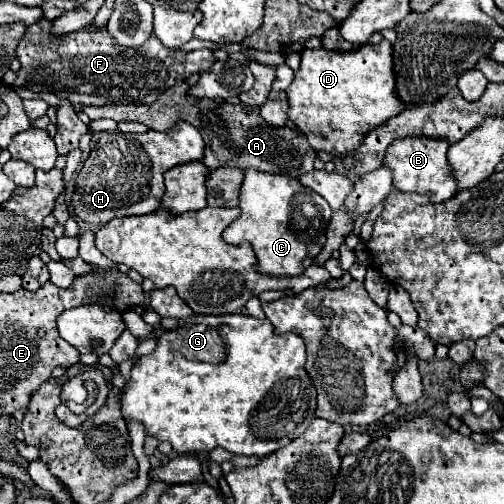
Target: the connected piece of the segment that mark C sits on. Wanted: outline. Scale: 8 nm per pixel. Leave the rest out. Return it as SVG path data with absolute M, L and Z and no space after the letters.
M247 168L239 200L241 216L225 228L223 238L229 244L249 242L259 260L259 272L297 276L311 266L325 244L325 232L331 220L329 204L319 194L305 188L295 178Z

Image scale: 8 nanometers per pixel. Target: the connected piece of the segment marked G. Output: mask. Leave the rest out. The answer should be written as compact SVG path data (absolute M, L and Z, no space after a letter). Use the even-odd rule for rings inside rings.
M233 314L231 324L223 324L221 316L199 316L199 318L189 318L187 322L181 322L175 330L167 330L159 336L157 348L147 354L137 358L131 370L131 378L127 380L125 388L119 394L119 404L121 404L121 414L123 418L141 422L145 426L145 434L157 438L159 442L169 442L177 454L195 454L195 452L209 452L213 448L223 448L231 454L243 454L243 456L267 456L285 444L289 444L293 438L301 436L305 428L311 424L315 418L315 408L317 408L317 392L311 382L311 378L305 372L305 342L301 336L287 332L273 336L273 326L269 320L257 320L247 314Z

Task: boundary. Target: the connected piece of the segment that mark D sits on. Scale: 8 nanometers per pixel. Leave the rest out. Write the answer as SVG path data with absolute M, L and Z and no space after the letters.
M387 40L379 44L365 44L353 52L329 52L325 48L303 50L301 54L301 68L295 72L295 80L285 90L289 98L289 118L297 124L297 128L307 136L309 144L315 150L329 152L335 164L341 164L347 156L355 156L361 140L375 130L377 126L385 124L389 118L403 112L401 100L397 100L395 76L393 76L393 46Z

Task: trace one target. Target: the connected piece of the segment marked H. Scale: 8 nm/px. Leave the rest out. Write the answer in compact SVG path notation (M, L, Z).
M177 122L167 132L105 132L99 138L91 156L85 160L81 172L77 174L71 206L81 220L91 224L105 224L121 216L139 216L155 212L159 206L153 206L153 200L161 200L165 192L163 172L177 164L203 160L203 156L205 142L197 128L189 126L187 122Z

